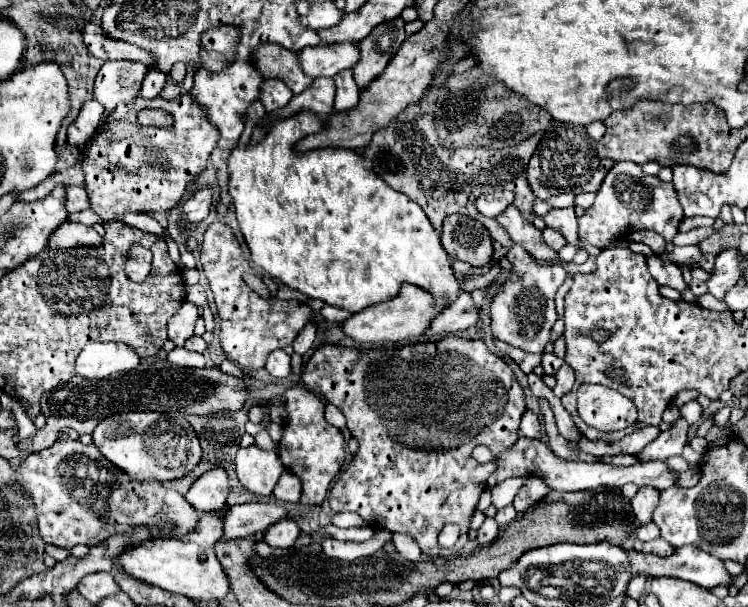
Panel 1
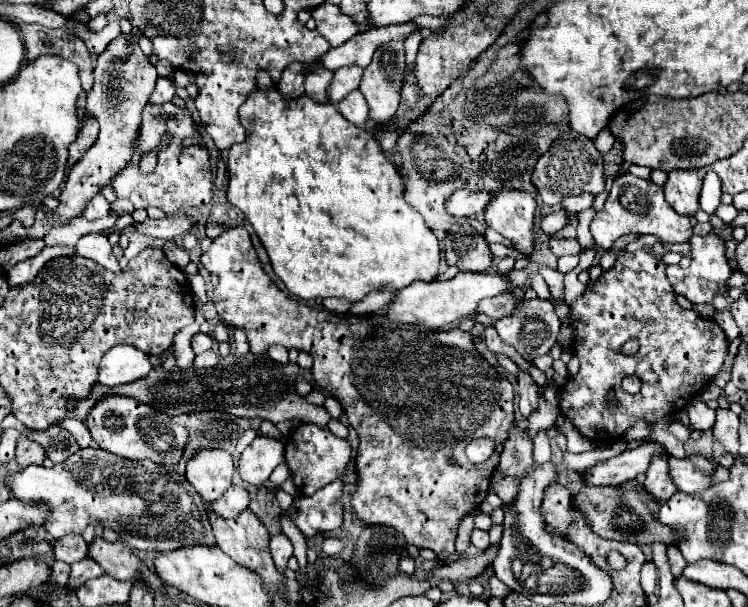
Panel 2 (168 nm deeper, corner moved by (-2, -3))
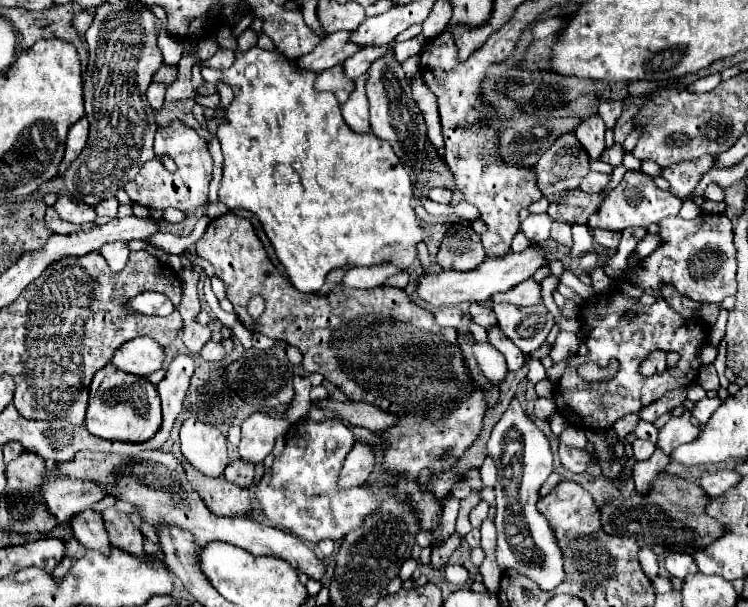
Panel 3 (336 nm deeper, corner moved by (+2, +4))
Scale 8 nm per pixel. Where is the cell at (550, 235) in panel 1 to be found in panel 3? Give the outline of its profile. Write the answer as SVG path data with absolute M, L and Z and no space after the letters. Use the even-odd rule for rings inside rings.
M554 220L552 222L552 238L560 244L566 244L566 246L572 246L572 234L570 234L570 224L568 222L558 222Z

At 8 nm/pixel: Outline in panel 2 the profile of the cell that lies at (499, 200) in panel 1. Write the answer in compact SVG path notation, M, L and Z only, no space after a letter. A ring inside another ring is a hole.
M460 189L452 193L446 201L446 211L456 217L470 217L470 215L482 215L484 207L488 205L488 199L492 199L492 193L488 191L468 191Z

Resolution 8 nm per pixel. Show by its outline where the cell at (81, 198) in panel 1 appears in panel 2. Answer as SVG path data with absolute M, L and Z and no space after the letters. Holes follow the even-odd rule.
M94 195L94 197L88 201L88 207L84 209L84 217L86 217L88 221L100 219L100 217L106 217L106 215L108 215L108 209L110 209L110 203L108 203L102 195Z

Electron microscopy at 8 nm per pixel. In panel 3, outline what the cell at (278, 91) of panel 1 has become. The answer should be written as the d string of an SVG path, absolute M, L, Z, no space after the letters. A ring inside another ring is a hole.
M334 32L328 34L310 54L300 58L300 66L306 70L322 72L326 68L332 68L336 64L342 64L348 56L356 54L360 50L358 44L352 44L348 40L348 32Z

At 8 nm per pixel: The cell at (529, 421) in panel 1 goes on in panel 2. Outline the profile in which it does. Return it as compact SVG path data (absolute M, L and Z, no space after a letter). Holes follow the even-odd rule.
M520 371L518 375L518 389L520 389L520 413L522 417L530 417L532 411L536 411L536 403L538 403L538 385L530 379L528 373Z

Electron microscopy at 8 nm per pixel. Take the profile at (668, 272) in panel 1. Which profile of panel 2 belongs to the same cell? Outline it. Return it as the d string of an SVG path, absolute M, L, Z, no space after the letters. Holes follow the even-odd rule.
M696 235L696 251L692 251L692 263L690 267L682 269L678 265L670 265L666 267L666 275L668 281L672 283L674 293L686 297L692 303L712 303L716 293L726 293L724 281L730 277L732 267L726 261L724 255L724 239L718 235Z

